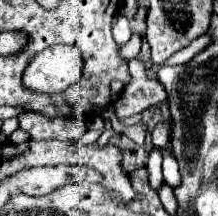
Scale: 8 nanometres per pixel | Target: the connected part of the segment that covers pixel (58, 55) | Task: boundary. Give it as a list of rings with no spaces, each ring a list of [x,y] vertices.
[[[53,45],[39,51],[25,67],[22,82],[33,93],[61,93],[71,87],[83,71],[81,53],[69,45]]]

